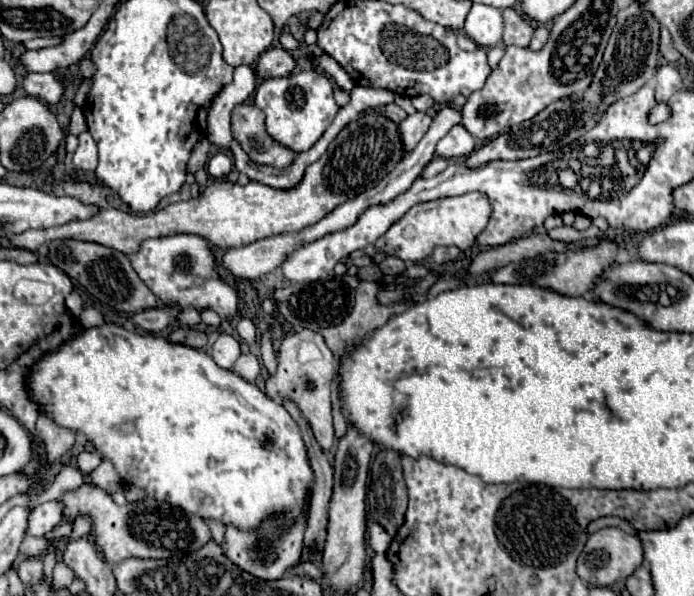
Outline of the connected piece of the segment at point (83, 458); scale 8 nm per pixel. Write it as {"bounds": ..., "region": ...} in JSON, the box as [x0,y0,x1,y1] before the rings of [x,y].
{"bounds":[77,452,101,474],"region":[[[81,452],[81,454],[77,456],[77,468],[79,468],[83,474],[93,472],[99,464],[101,464],[101,458],[99,458],[97,454],[93,454],[93,452]]]}

